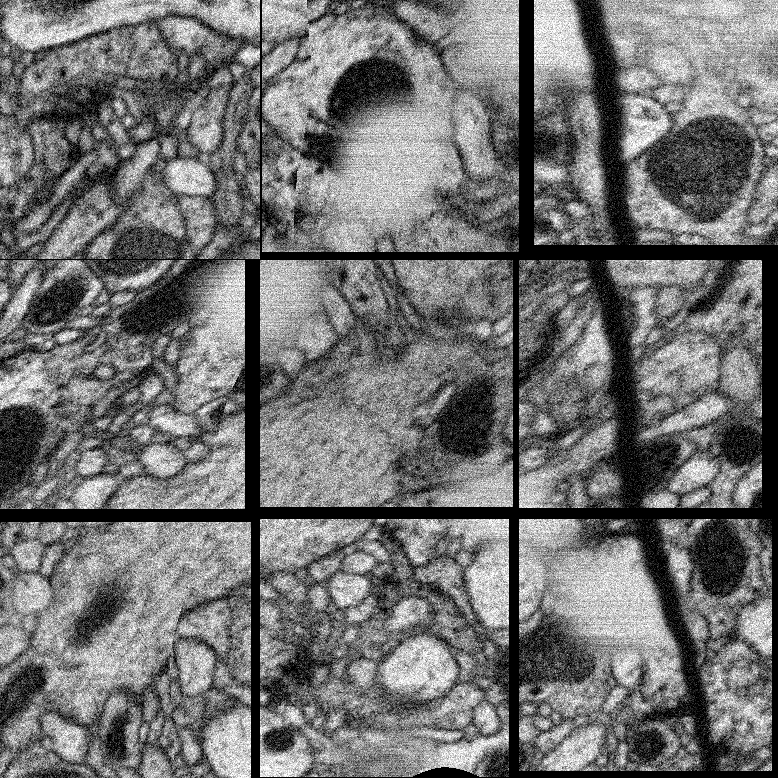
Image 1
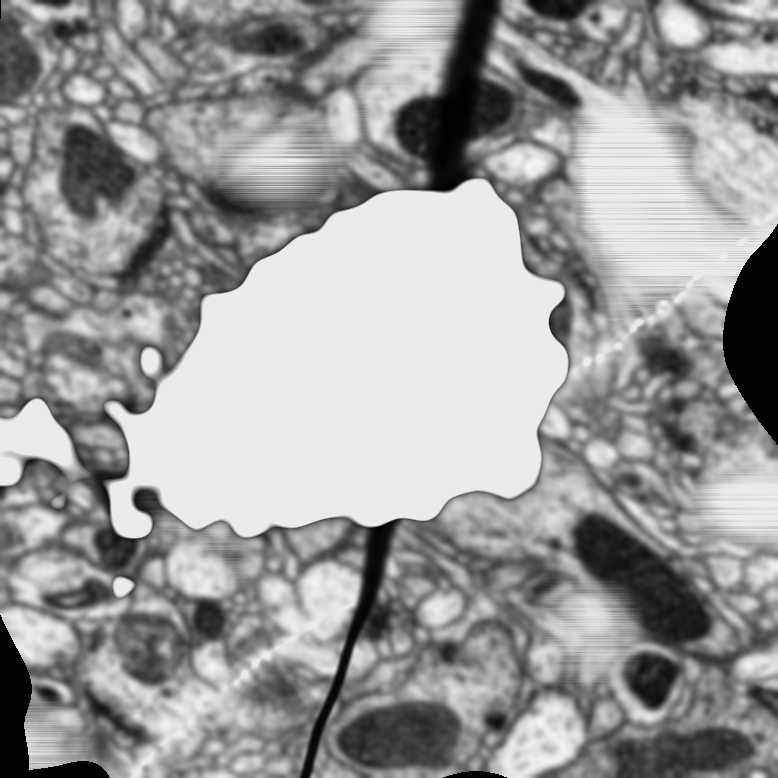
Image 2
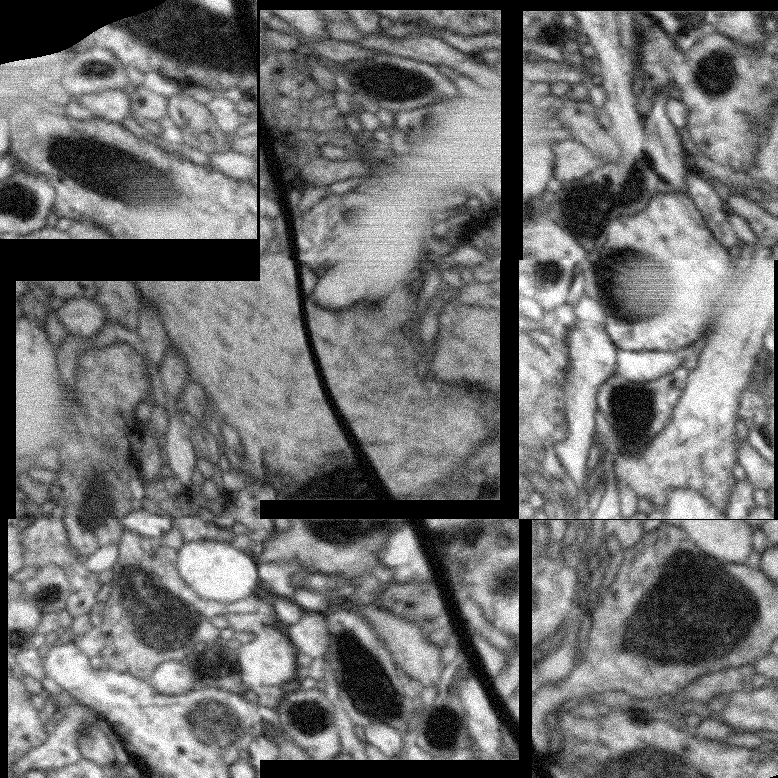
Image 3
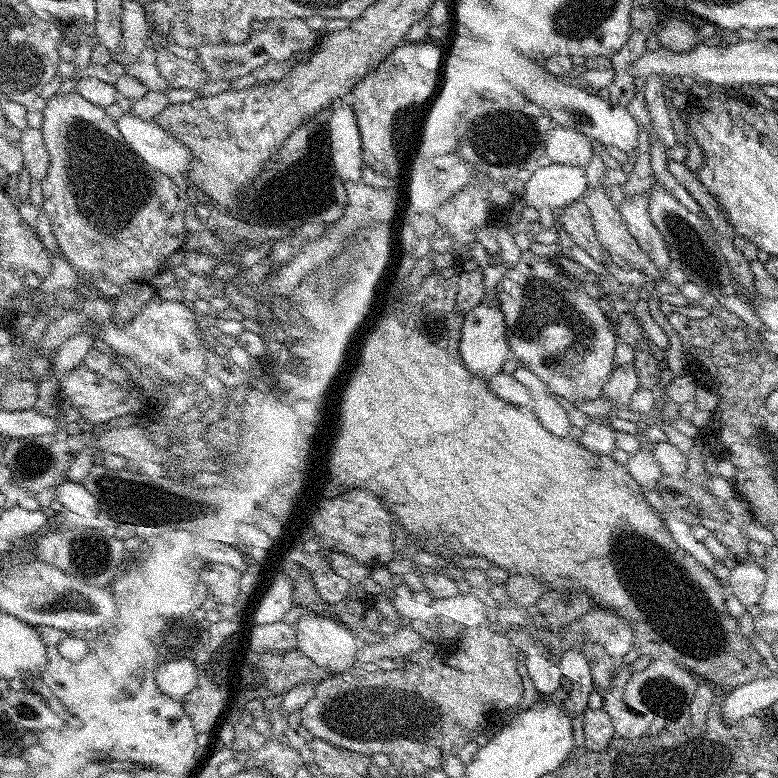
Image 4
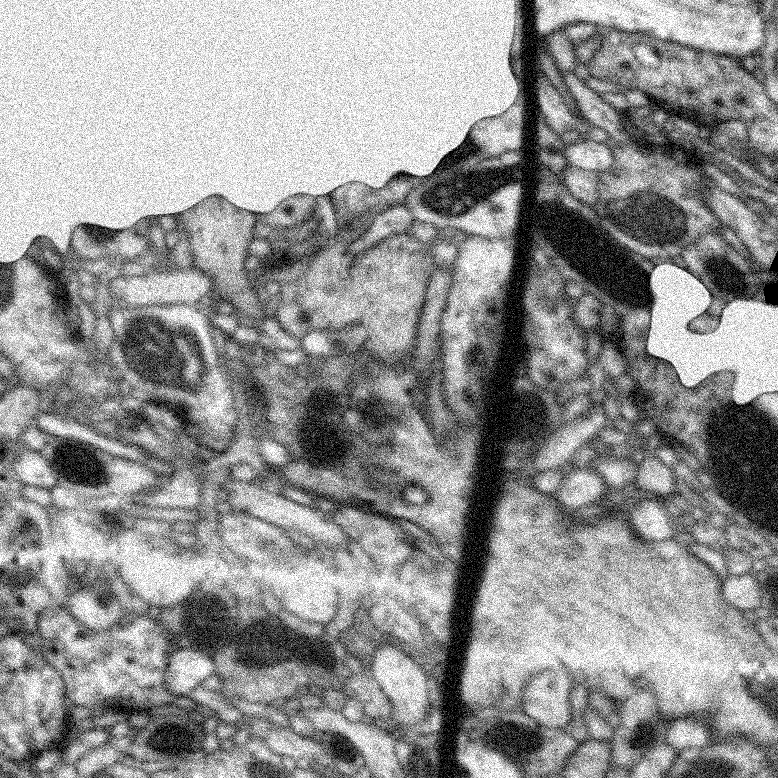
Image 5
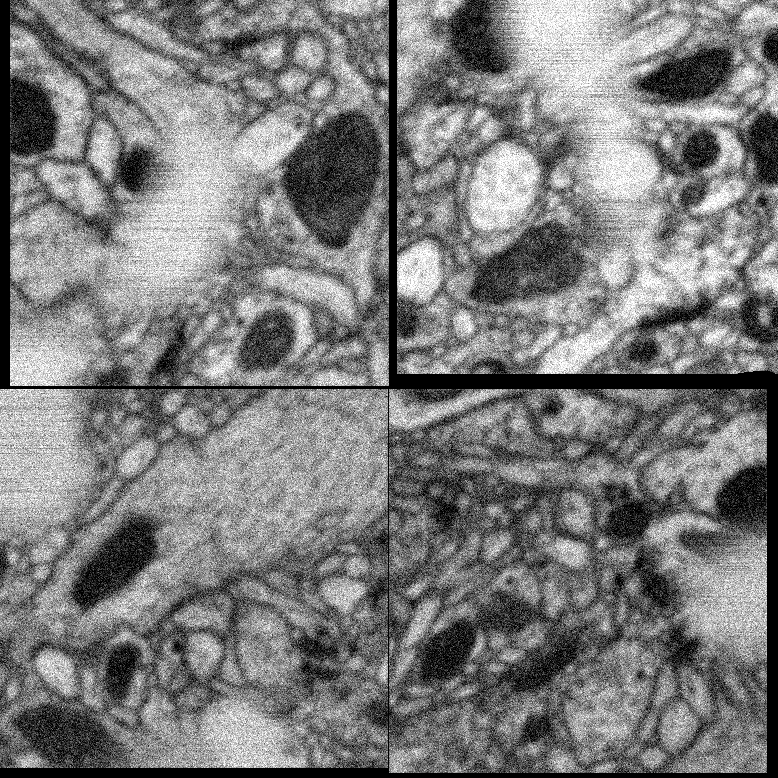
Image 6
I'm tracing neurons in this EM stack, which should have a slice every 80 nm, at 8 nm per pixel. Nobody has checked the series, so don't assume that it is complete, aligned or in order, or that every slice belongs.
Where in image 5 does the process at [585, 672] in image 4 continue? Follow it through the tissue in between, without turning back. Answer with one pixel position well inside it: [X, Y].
[544, 701]

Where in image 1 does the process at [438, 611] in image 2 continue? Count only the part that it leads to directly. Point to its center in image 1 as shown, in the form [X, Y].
[348, 590]

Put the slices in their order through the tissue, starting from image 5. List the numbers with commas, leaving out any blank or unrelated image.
5, 1, 6, 3, 4, 2

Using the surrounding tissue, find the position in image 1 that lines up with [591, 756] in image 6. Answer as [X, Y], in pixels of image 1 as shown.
[196, 399]

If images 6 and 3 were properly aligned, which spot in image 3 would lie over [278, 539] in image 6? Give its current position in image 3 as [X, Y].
[200, 378]

